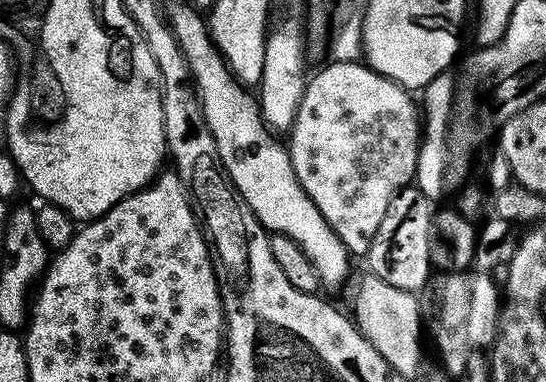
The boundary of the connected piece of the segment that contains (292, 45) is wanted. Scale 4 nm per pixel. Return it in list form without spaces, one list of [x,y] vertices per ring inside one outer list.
[[[281,18],[272,23],[265,35],[265,55],[263,56],[263,76],[259,83],[259,105],[265,125],[274,132],[288,132],[293,129],[293,121],[303,100],[307,73],[307,43],[302,19]]]

